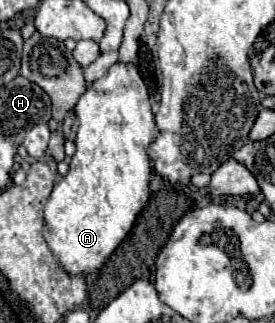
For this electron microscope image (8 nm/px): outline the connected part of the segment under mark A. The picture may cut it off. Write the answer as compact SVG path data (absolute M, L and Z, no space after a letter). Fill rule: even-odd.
M135 64L111 66L109 74L79 98L75 116L79 120L77 152L69 174L55 184L45 204L43 236L67 274L87 276L103 268L149 200L153 170L147 148L157 138L157 132L149 90Z

